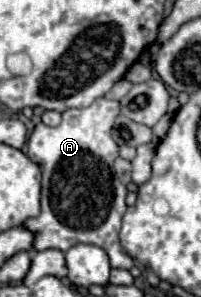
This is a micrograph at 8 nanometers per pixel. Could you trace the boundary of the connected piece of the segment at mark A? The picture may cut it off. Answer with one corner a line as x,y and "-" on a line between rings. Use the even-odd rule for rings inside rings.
100,97
88,107
64,111
58,127
38,123
32,131
28,157
42,169
42,211
24,225
36,233
34,251
60,249
66,253
72,245
92,243
108,253
112,267
134,267
134,259
122,251
118,241
128,193
126,185
116,179
112,169
118,157
118,145
110,137
110,129
118,115
118,101

